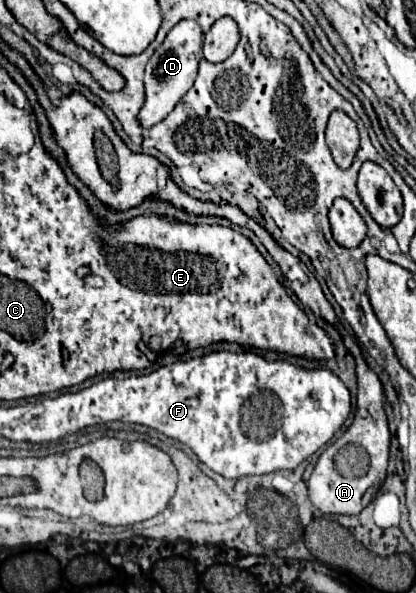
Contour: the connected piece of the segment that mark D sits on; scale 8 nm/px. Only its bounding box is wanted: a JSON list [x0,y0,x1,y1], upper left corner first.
[138,19,202,129]

